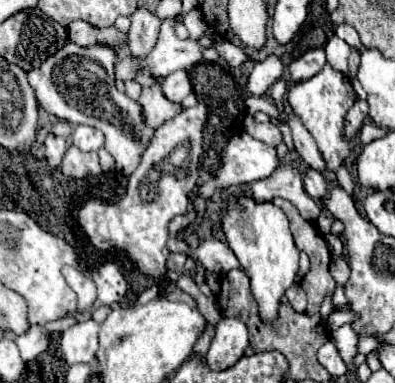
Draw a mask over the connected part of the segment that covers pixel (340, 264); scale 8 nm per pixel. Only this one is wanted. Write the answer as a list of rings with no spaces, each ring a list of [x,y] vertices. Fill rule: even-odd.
[[[333,256],[331,276],[333,276],[333,280],[335,280],[339,286],[345,286],[345,284],[347,284],[347,280],[349,280],[349,266],[347,266],[347,262],[343,260],[343,256]]]

